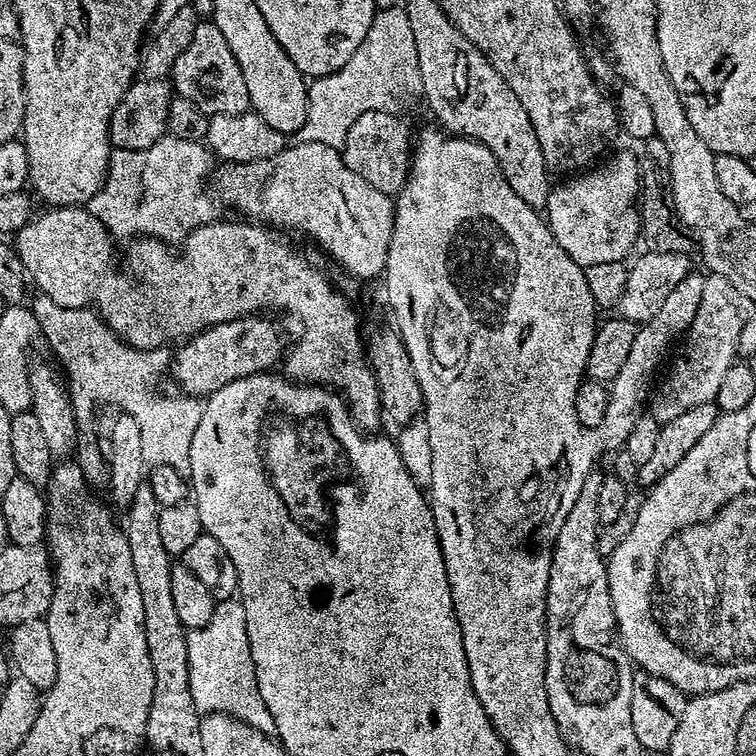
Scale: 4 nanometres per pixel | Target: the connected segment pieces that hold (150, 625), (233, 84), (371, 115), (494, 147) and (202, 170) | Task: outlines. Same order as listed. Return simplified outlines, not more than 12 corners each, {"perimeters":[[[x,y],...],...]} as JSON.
{"perimeters":[[[134,490],[122,531],[154,674],[144,735],[198,744],[188,639],[170,599],[160,508]],[[193,22],[170,87],[205,117],[249,111],[238,62]],[[395,111],[358,114],[338,151],[374,190],[408,175],[413,137]],[[427,2],[403,9],[419,91],[443,131],[494,154],[548,203],[550,173],[514,90]],[[115,149],[86,201],[113,237],[212,223],[210,152]]]}

